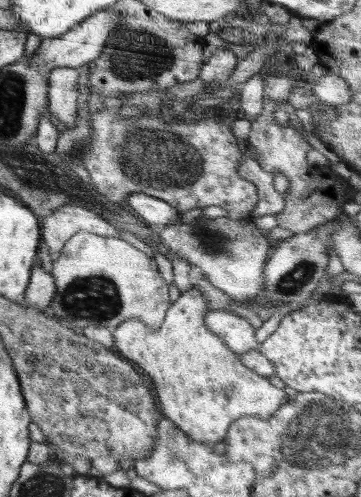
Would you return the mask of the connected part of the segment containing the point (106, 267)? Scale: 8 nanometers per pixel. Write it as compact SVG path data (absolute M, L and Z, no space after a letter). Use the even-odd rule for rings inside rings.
M86 231L74 234L65 242L61 255L53 261L51 275L56 287L49 306L54 312L53 318L76 334L83 334L83 329L89 326L107 328L112 332L132 317L139 318L148 328L156 330L164 322L166 311L171 306L169 286L164 282L157 262L120 237L103 237Z

